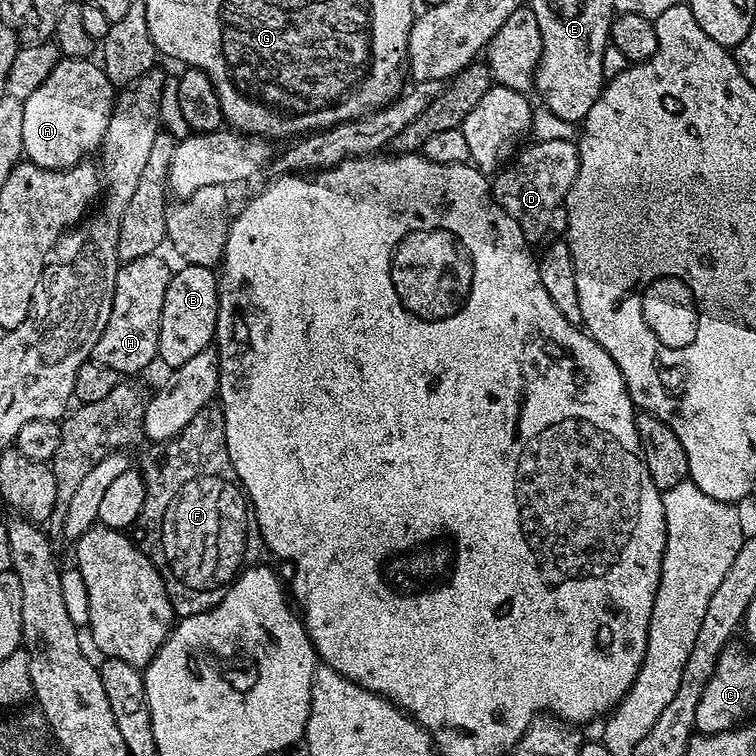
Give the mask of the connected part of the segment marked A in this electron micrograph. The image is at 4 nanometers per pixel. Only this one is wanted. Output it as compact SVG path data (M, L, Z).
M70 59L58 61L50 76L38 90L24 100L22 114L22 144L25 159L39 168L64 171L81 163L90 152L95 153L102 145L109 126L110 114L116 102L116 86L109 80L103 67L93 59Z

